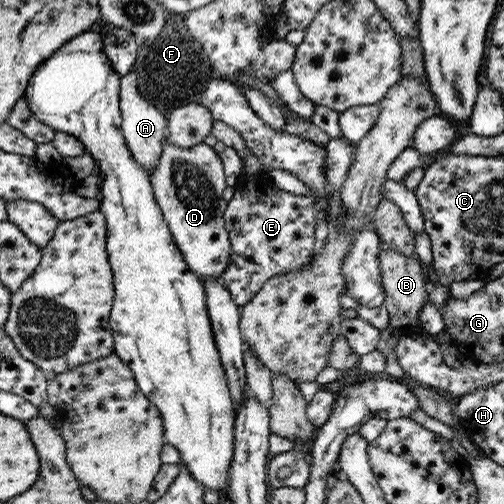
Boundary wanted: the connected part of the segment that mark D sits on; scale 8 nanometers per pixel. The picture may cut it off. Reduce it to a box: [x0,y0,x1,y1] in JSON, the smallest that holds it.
[149,139,232,282]

